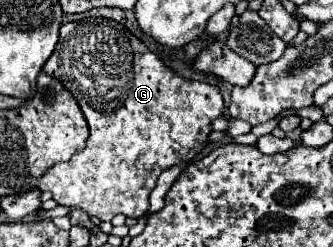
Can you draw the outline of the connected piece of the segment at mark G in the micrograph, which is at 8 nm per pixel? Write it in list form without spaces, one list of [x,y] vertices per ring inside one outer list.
[[[104,17],[64,23],[60,27],[60,41],[42,71],[60,81],[74,95],[88,121],[90,137],[84,151],[78,151],[68,161],[48,169],[38,181],[38,189],[50,191],[56,203],[78,207],[90,217],[98,217],[102,221],[110,221],[116,213],[124,213],[126,217],[144,215],[150,207],[148,197],[158,175],[172,165],[180,165],[196,157],[208,143],[212,121],[224,111],[218,87],[182,79],[182,75],[164,65],[124,25]]]

